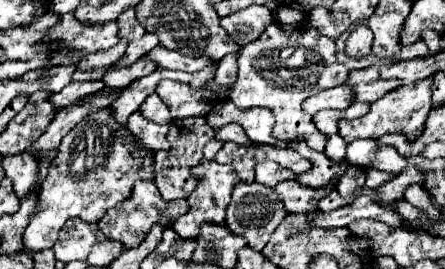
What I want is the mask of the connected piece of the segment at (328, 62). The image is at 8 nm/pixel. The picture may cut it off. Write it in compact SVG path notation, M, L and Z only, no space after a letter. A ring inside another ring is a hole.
M271 23L267 27L267 31L263 31L263 35L259 35L259 39L255 39L255 43L247 43L241 51L239 51L239 77L235 81L235 87L229 93L229 99L239 107L239 109L251 109L255 105L267 107L275 113L275 129L273 135L275 139L295 139L295 137L303 137L309 139L307 145L315 151L323 151L327 137L315 127L313 119L309 115L305 115L305 111L301 109L303 99L307 99L309 95L315 95L323 89L335 87L335 85L343 85L347 79L347 67L337 63L335 59L335 41L323 37L319 31L315 31L313 27L309 27L307 23L301 23L299 29L297 27L283 27L279 23ZM285 47L303 47L307 51L315 51L315 63L307 63L303 67L297 69L287 69L281 65L281 51Z

